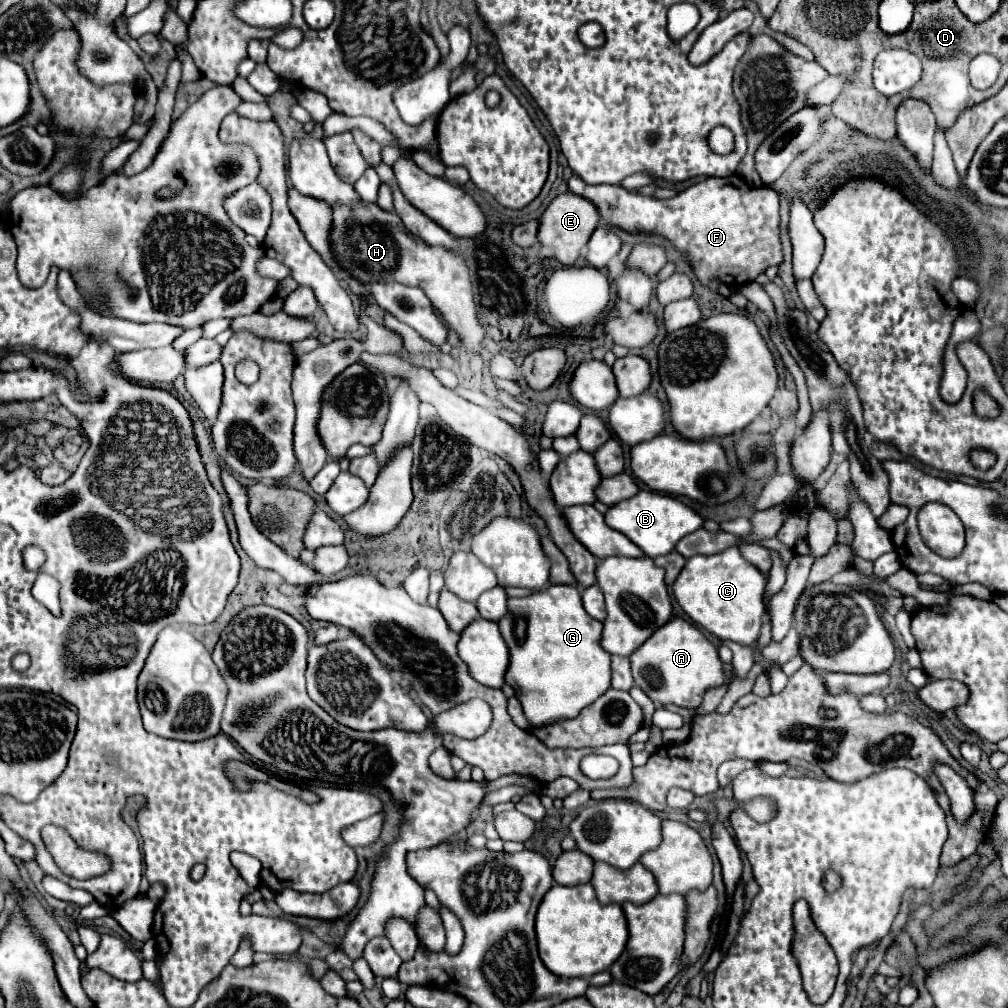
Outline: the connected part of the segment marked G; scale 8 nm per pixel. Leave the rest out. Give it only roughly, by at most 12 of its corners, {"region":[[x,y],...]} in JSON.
{"region":[[576,586],[510,598],[506,684],[532,724],[610,688]]}

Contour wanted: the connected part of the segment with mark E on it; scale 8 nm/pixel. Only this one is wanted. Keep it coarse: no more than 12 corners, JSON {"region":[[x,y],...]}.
{"region":[[556,196],[538,228],[558,262],[574,264],[602,222],[590,200]]}

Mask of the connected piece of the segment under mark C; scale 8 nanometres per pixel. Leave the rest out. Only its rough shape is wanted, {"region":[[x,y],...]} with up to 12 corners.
{"region":[[738,546],[688,558],[672,586],[720,640],[748,644],[772,694],[788,676],[756,651],[766,576]]}

